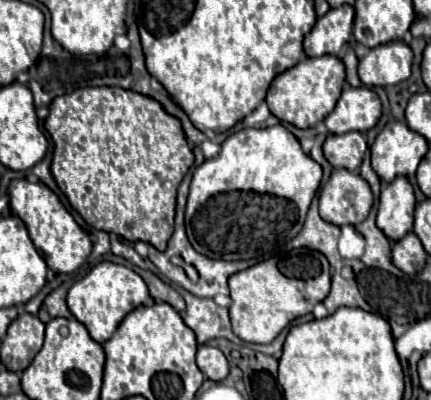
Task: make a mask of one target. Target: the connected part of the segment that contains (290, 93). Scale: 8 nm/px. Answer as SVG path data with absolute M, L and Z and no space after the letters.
M321 55L321 57L307 57L305 61L297 63L293 69L277 75L267 91L267 105L275 117L295 127L313 127L315 123L323 121L339 101L341 87L345 83L345 65L335 55Z

